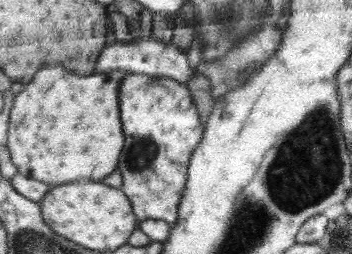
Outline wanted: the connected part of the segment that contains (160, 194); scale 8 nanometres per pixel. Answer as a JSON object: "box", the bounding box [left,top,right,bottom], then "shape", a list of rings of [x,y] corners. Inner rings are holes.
{"box":[119,73,203,224],"shape":[[[130,73],[121,82],[120,90],[120,116],[125,136],[123,149],[125,152],[121,152],[121,168],[119,168],[119,172],[123,174],[122,190],[130,198],[133,212],[139,222],[152,219],[173,224],[179,220],[179,206],[188,180],[191,156],[203,139],[203,126],[199,124],[197,108],[193,106],[185,85],[163,76]]]}

